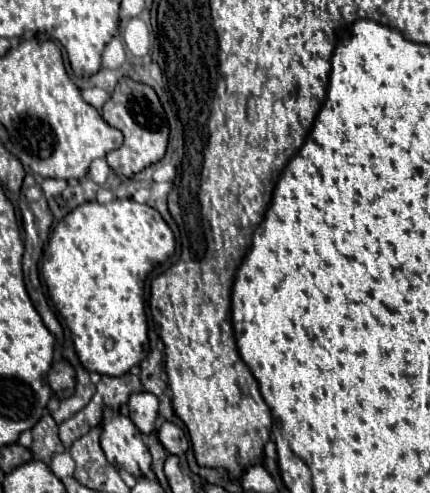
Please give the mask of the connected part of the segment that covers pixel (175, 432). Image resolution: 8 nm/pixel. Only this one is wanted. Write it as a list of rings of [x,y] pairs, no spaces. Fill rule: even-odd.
[[[164,421],[158,429],[158,439],[162,447],[172,455],[184,455],[188,451],[188,439],[182,429],[170,421]]]

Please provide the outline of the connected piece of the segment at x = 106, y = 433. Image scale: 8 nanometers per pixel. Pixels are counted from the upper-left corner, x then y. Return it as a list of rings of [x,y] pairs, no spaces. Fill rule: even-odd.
[[[104,409],[102,413],[100,447],[114,467],[126,469],[134,477],[150,473],[152,459],[142,441],[142,433],[118,409]]]

